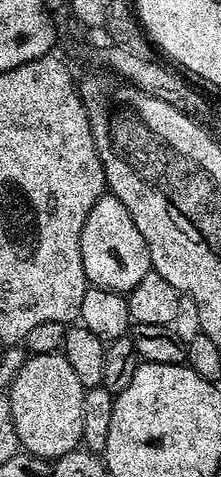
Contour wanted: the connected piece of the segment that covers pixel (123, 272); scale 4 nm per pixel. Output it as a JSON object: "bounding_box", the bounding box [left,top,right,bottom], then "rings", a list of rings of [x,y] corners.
{"bounding_box":[80,193,152,293],"rings":[[[107,193],[96,201],[92,213],[88,213],[80,241],[87,284],[109,291],[129,293],[136,285],[140,285],[140,277],[144,277],[152,269],[144,237],[140,229],[136,229],[131,208],[125,207],[126,205],[123,200]]]}

